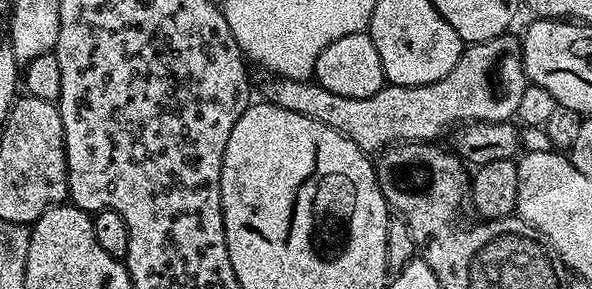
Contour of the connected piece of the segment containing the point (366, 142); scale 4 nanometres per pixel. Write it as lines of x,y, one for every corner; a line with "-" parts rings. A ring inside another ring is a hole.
512,33
499,35
490,41
467,44
463,53
458,57
458,65
454,65
454,69
450,69
446,77
417,87
386,85
381,91
365,99
342,97
338,93
330,93
330,89
326,89
315,81
279,77
269,78
269,83
264,87
263,98
282,109
302,113
302,117
322,121
322,125
342,133
342,137
354,141
354,145
358,145
363,151
369,153
376,153
389,145
399,145
405,141
427,143
439,140
439,135
455,123
460,123
459,125
502,123
511,120
516,115
518,105
521,104
522,93
526,92
529,85
528,76
524,74
524,58
520,56
520,44
521,40
517,36
515,39

